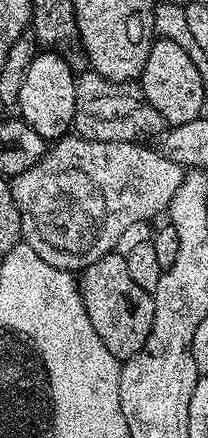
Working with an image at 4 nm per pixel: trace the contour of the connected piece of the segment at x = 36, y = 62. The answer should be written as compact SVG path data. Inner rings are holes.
M40 50L33 57L21 84L17 104L18 118L24 119L42 139L54 141L64 138L75 122L75 81L77 75L71 66L55 51Z

